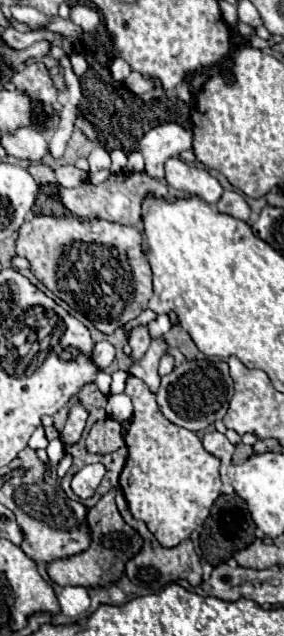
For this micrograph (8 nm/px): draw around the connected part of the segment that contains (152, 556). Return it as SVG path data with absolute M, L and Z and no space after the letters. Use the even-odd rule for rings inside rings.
M117 490L117 496L115 496L115 502L117 502L117 508L121 512L121 516L125 518L125 522L129 526L133 526L145 540L145 548L141 550L141 554L137 554L135 558L131 558L127 562L127 576L133 584L137 584L139 588L147 588L151 592L161 592L167 584L175 582L175 580L189 580L191 586L199 586L201 584L201 576L203 576L203 570L201 570L201 560L195 552L195 546L191 540L183 540L179 546L173 546L173 548L161 548L157 542L155 542L155 536L147 530L147 526L141 522L141 520L135 520L131 516L131 512L127 510L127 500L123 498L121 490ZM131 568L131 570L129 570Z

